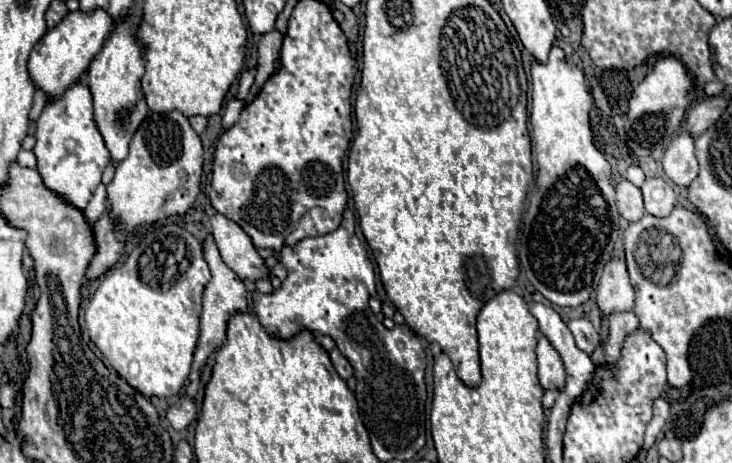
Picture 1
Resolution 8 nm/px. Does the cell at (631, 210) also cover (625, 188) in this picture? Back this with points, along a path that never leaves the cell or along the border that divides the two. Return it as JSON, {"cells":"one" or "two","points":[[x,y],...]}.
{"cells":"one","points":[[634,197]]}

